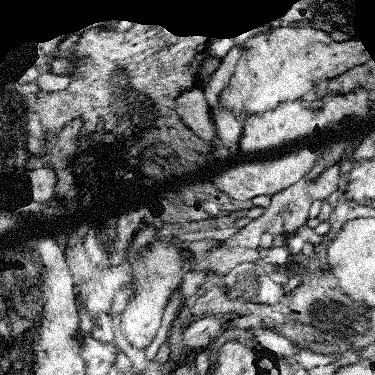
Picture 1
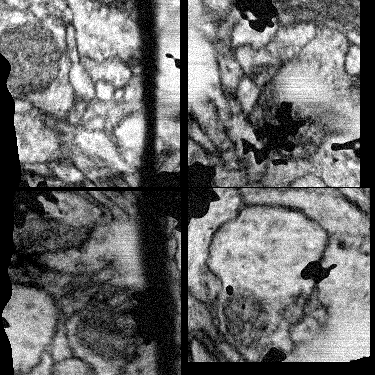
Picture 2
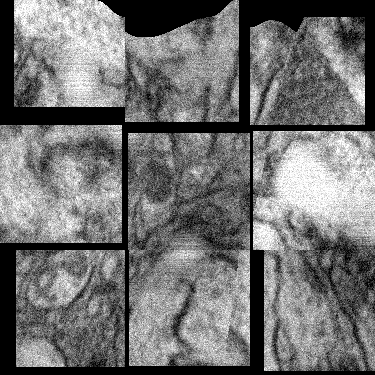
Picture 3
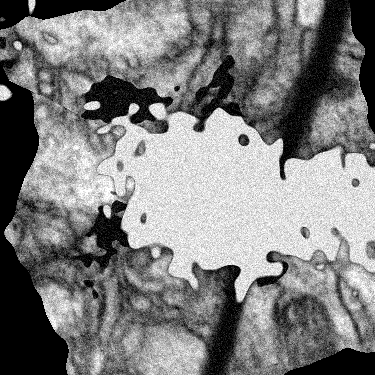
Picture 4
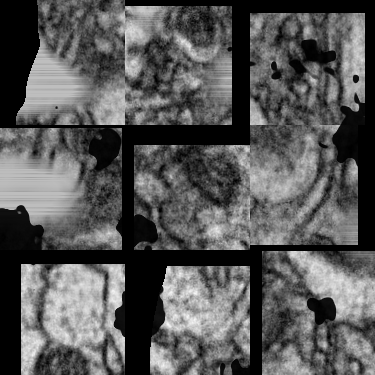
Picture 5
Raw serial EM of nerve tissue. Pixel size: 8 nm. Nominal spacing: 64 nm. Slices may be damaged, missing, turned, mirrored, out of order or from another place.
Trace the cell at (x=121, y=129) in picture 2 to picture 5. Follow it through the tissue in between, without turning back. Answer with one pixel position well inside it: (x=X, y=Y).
(x=126, y=49)

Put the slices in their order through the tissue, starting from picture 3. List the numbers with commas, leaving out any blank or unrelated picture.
3, 4, 5, 1, 2

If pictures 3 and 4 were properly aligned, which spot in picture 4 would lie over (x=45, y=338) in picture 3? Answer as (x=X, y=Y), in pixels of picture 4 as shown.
(x=172, y=321)

